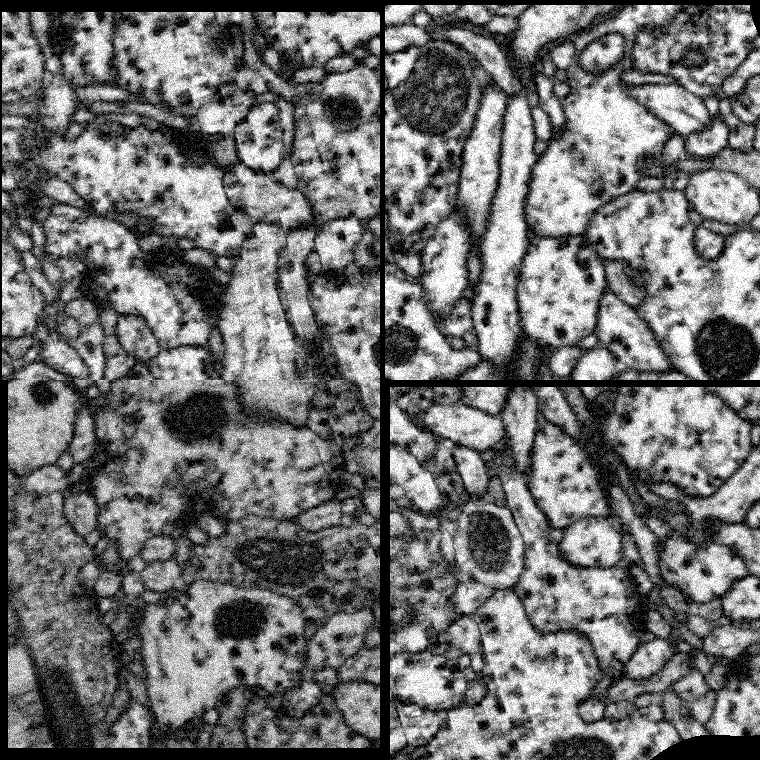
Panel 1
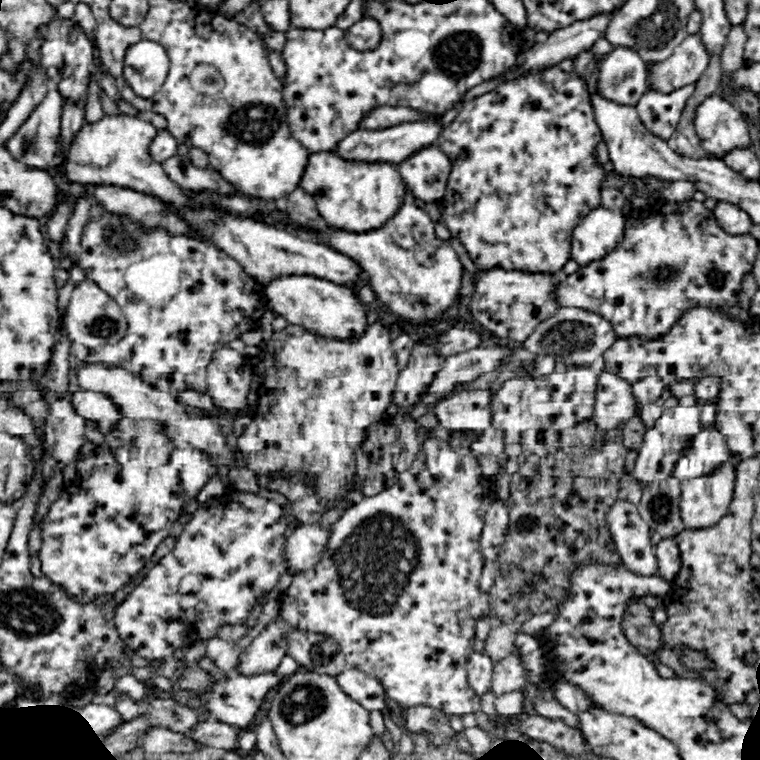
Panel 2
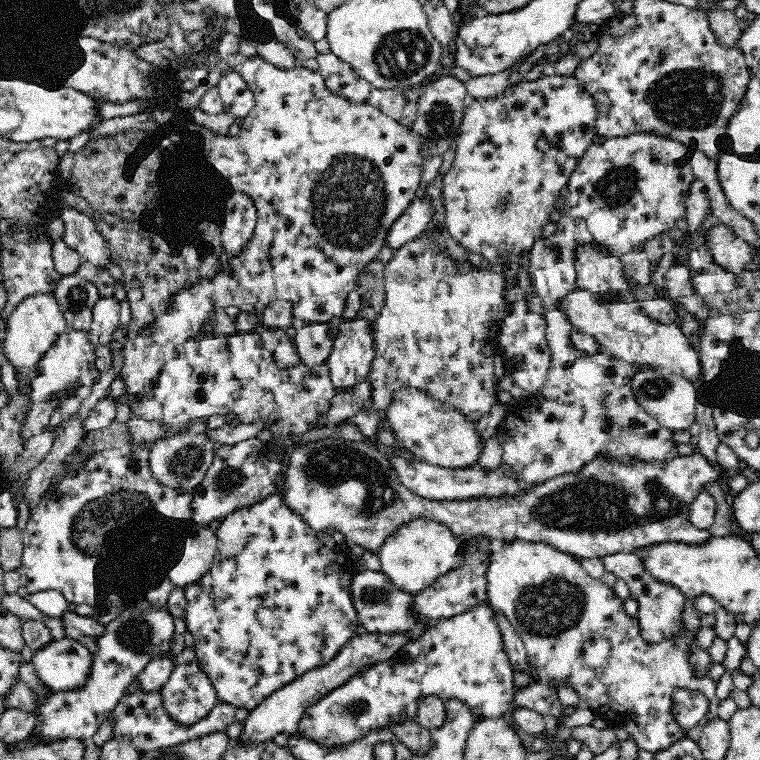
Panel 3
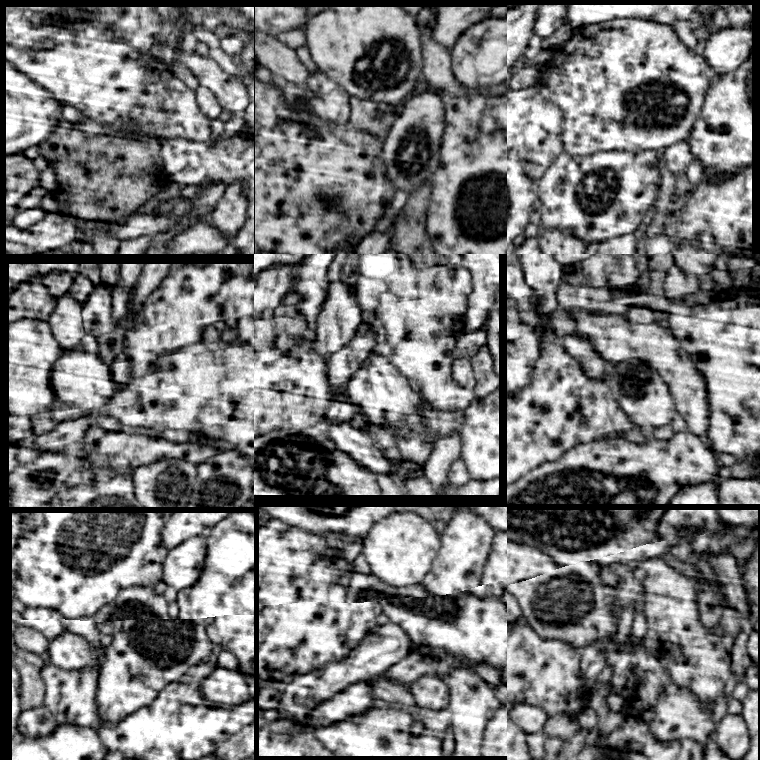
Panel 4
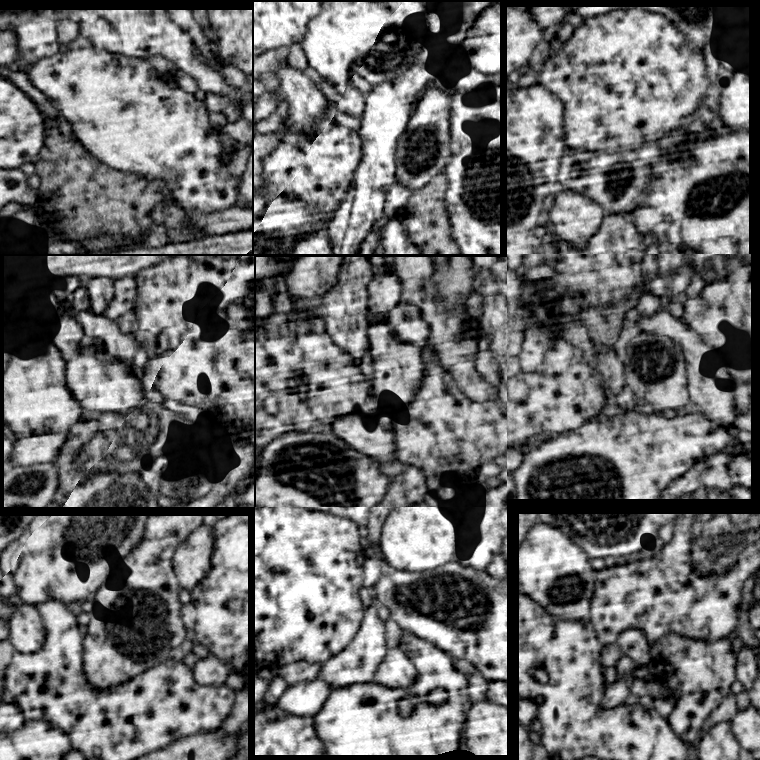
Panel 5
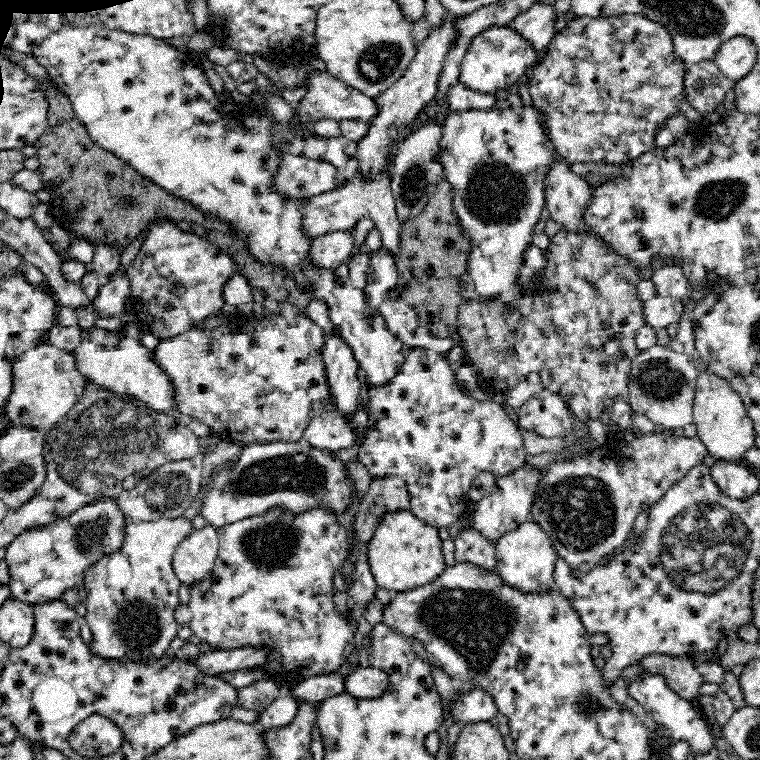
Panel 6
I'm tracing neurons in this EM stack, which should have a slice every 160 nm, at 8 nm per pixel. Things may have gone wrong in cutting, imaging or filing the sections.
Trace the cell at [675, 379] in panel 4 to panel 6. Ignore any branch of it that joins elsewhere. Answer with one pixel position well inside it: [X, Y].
[723, 423]

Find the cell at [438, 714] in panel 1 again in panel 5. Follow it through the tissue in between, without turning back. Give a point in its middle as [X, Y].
[101, 384]

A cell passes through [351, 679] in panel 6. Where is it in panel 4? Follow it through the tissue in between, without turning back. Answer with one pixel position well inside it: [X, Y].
[430, 693]

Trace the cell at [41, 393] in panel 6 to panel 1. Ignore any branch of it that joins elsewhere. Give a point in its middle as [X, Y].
[374, 710]

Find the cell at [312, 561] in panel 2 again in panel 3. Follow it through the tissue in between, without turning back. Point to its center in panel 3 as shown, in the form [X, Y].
[411, 225]

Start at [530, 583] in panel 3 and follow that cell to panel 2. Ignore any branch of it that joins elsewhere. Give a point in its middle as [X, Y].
[244, 132]

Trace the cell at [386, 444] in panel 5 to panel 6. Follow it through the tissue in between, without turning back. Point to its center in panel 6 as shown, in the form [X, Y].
[329, 432]

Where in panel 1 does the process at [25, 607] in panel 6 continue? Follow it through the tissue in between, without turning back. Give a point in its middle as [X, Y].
[749, 600]

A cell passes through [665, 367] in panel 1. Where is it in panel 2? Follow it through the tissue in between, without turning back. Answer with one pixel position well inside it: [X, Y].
[394, 144]

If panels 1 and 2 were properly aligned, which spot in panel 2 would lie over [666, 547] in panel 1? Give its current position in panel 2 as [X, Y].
[622, 171]

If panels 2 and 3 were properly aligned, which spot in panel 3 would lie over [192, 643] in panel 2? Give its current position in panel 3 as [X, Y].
[526, 92]

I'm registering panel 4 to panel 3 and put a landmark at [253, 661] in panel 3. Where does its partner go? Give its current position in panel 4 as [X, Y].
[275, 655]

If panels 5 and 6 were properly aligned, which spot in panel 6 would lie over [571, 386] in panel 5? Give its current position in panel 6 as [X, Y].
[573, 405]

